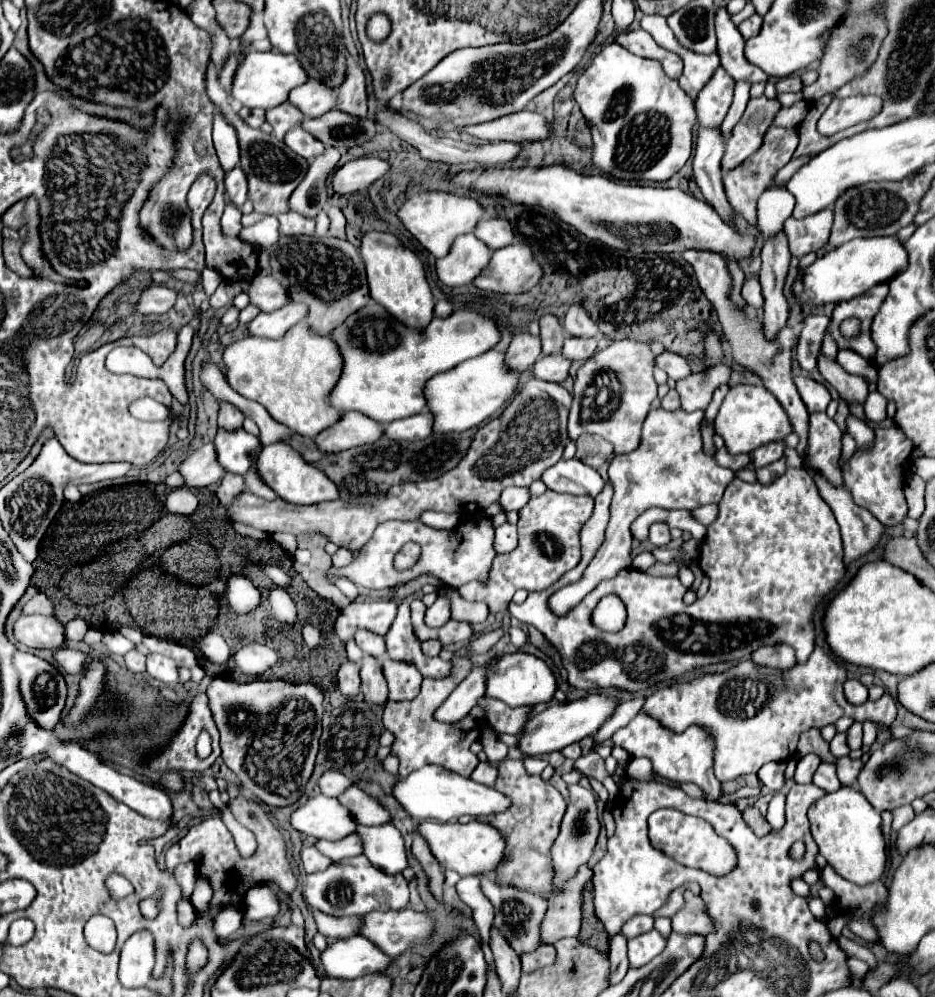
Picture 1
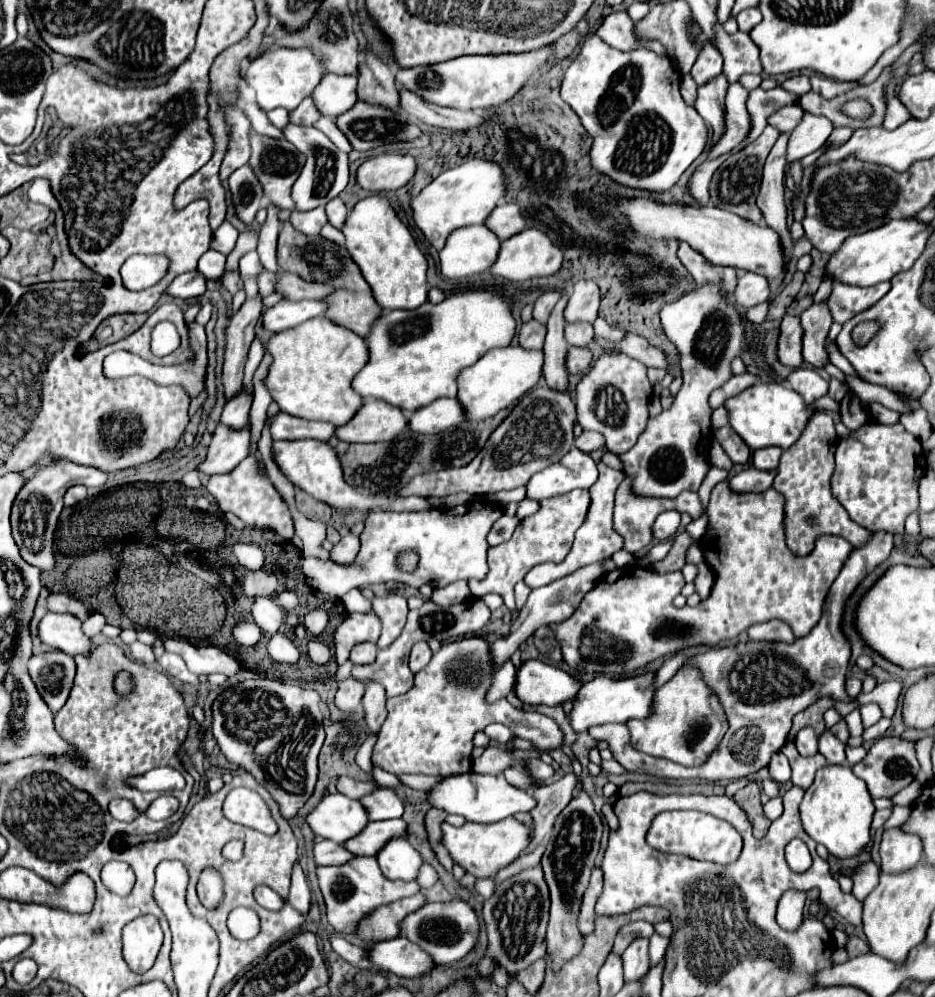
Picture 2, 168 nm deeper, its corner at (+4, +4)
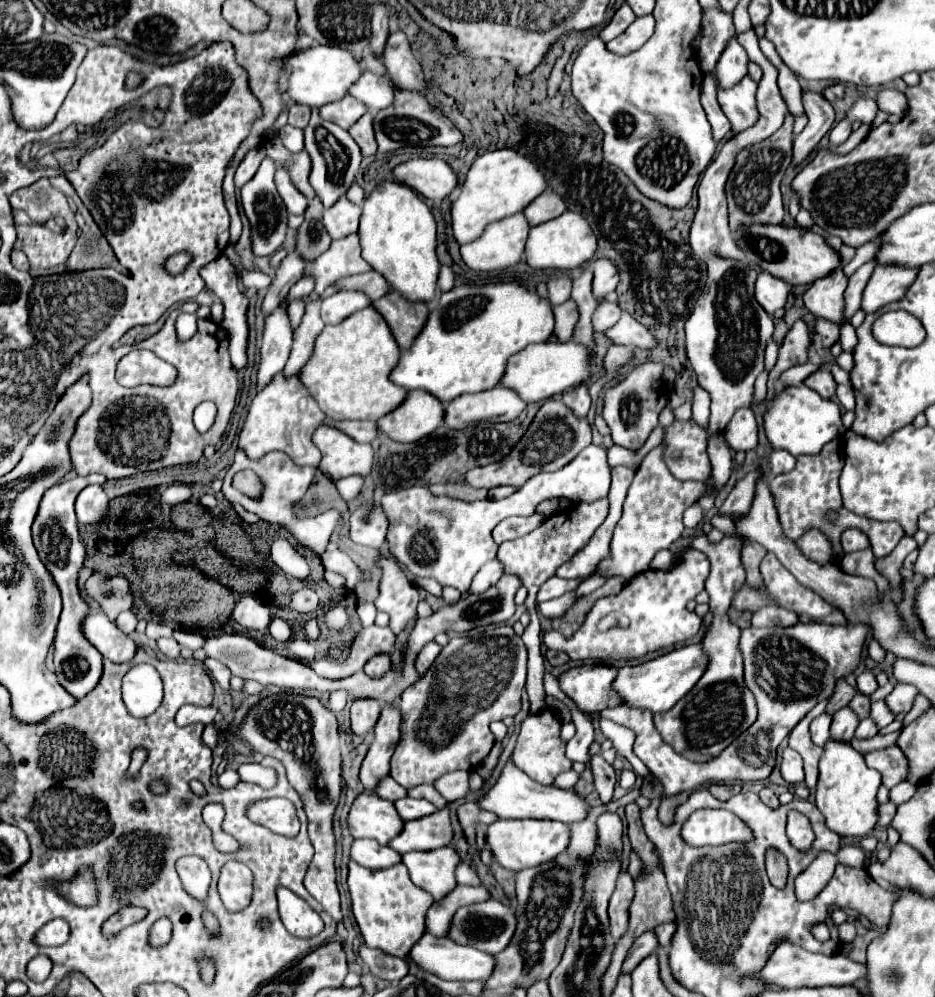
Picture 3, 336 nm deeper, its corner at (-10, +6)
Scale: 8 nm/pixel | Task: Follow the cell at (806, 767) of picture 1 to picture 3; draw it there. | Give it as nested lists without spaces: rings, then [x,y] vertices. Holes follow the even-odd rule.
[[[821,714],[819,718],[815,718],[811,722],[811,740],[817,746],[823,746],[829,740],[829,726],[831,726],[831,716],[829,714]]]

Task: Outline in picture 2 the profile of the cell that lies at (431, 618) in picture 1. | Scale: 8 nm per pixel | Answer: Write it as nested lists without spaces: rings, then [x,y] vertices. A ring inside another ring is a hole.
[[[457,580],[445,588],[437,588],[431,600],[439,606],[451,606],[451,604],[465,602],[469,596],[471,596],[471,590],[467,586],[467,580]]]

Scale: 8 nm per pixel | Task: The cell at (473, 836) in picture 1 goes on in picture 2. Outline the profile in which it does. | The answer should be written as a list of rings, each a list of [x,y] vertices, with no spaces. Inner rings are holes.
[[[505,818],[505,820],[493,822],[493,824],[467,822],[461,828],[455,828],[447,822],[443,824],[443,844],[451,852],[451,858],[477,878],[491,878],[501,868],[505,868],[513,860],[517,860],[519,854],[529,846],[531,834],[533,834],[533,830],[529,826],[525,826],[523,822],[517,822],[515,818]]]

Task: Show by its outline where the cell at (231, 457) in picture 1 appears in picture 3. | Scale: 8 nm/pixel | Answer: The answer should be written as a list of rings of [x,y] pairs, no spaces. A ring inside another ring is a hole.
[[[281,306],[265,320],[263,344],[261,344],[261,360],[257,370],[257,392],[261,392],[275,374],[279,374],[289,358],[293,332],[289,326],[287,310]]]

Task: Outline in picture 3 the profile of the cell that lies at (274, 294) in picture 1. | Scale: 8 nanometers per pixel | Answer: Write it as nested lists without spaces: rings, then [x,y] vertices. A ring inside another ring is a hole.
[[[365,272],[365,274],[355,274],[355,276],[345,276],[333,284],[337,290],[361,290],[365,292],[371,300],[381,298],[387,292],[387,280],[379,272]]]

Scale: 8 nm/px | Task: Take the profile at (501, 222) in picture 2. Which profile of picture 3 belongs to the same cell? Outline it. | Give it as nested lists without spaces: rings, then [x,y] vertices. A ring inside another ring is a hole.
[[[543,192],[533,202],[527,204],[527,208],[523,210],[523,216],[531,226],[537,226],[561,216],[563,212],[565,212],[563,198],[555,196],[555,192]]]

